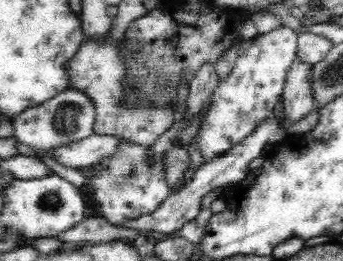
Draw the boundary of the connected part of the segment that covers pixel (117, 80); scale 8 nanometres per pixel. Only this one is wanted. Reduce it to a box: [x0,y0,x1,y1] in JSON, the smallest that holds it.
[67,39,175,148]

